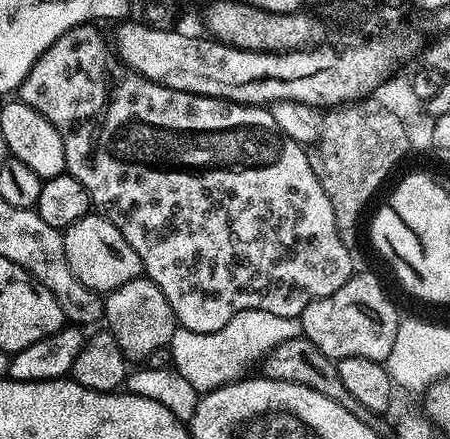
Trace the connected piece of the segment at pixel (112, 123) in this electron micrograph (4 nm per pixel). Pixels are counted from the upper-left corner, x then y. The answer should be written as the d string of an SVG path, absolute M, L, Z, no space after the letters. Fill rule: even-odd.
M94 23L79 24L65 33L49 50L37 58L37 62L29 70L29 74L21 82L17 90L18 99L24 104L33 106L37 114L41 114L61 134L61 142L65 146L65 162L67 172L81 186L87 188L94 211L104 216L121 234L125 234L129 246L137 250L137 258L141 258L143 271L165 294L169 306L173 310L178 327L188 328L201 334L209 334L221 330L233 314L245 310L265 310L269 314L302 317L305 306L311 300L325 298L333 294L333 290L341 290L345 282L352 276L352 249L337 234L337 222L333 218L333 206L329 206L329 194L321 190L321 182L317 182L317 174L313 174L313 166L307 157L308 149L299 144L289 134L277 126L273 114L266 107L250 104L232 104L230 100L218 100L212 96L198 96L192 92L182 92L161 86L140 72L128 68L119 58L112 41L106 40L98 32Z

